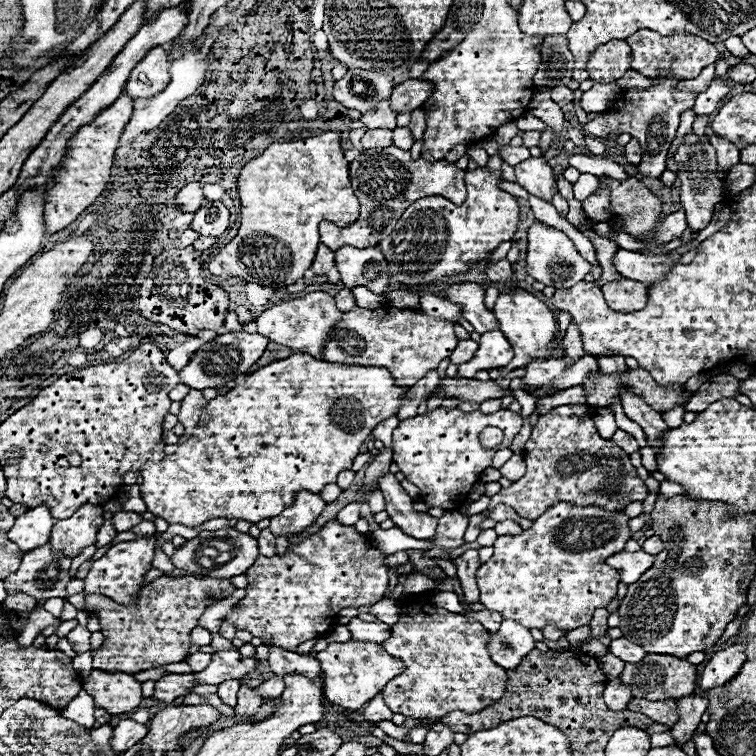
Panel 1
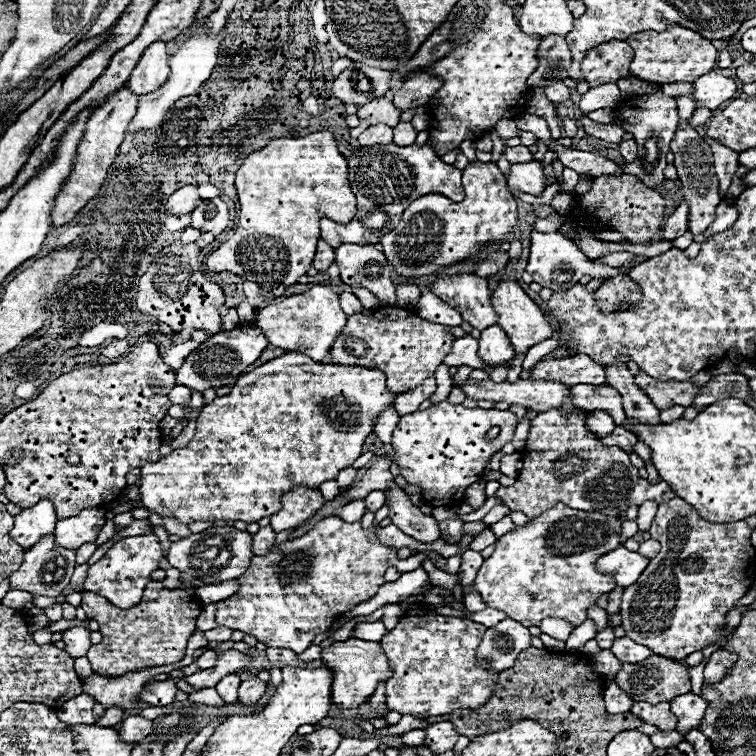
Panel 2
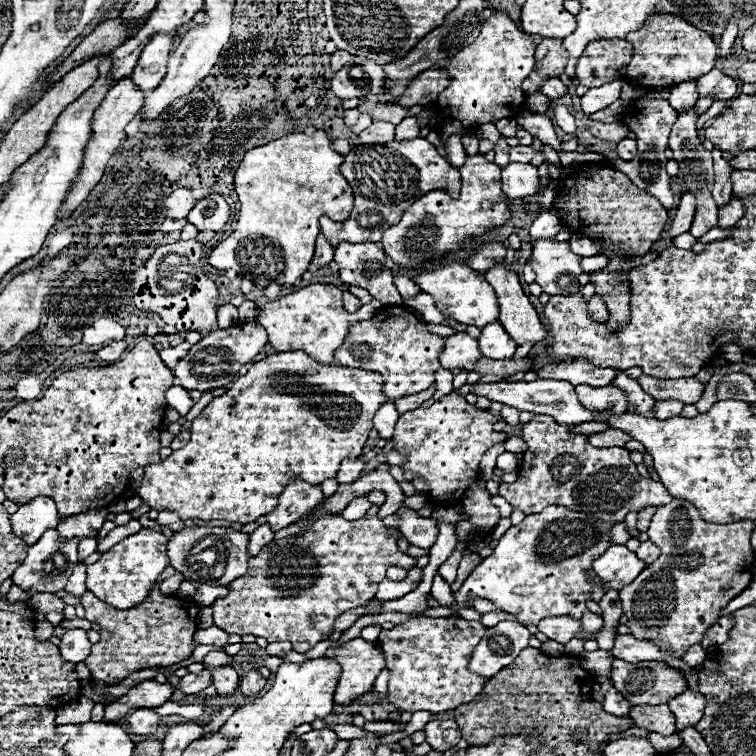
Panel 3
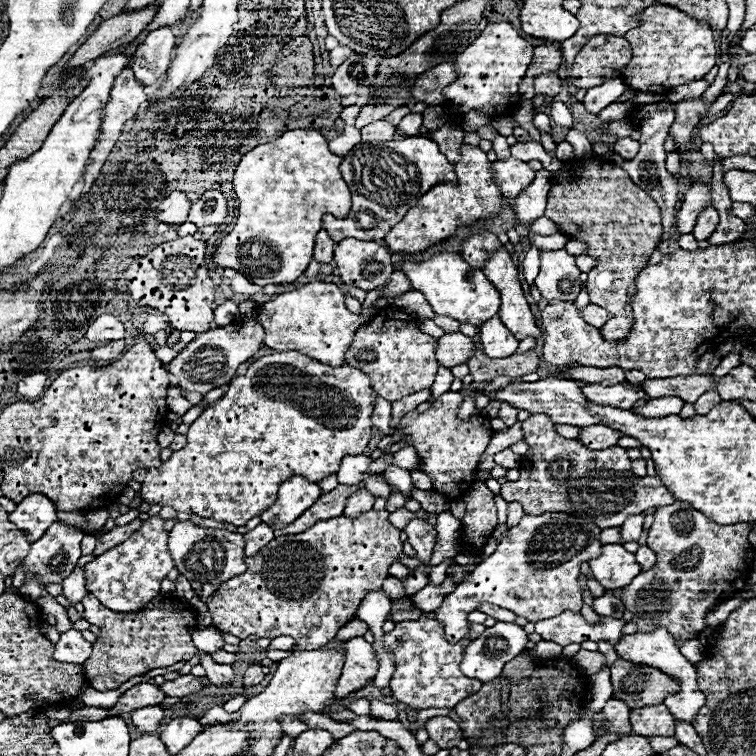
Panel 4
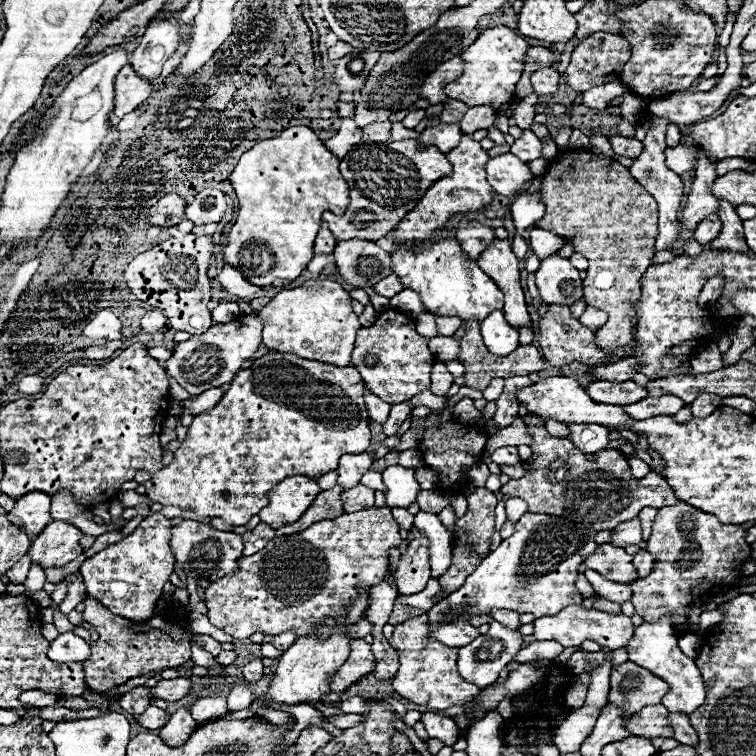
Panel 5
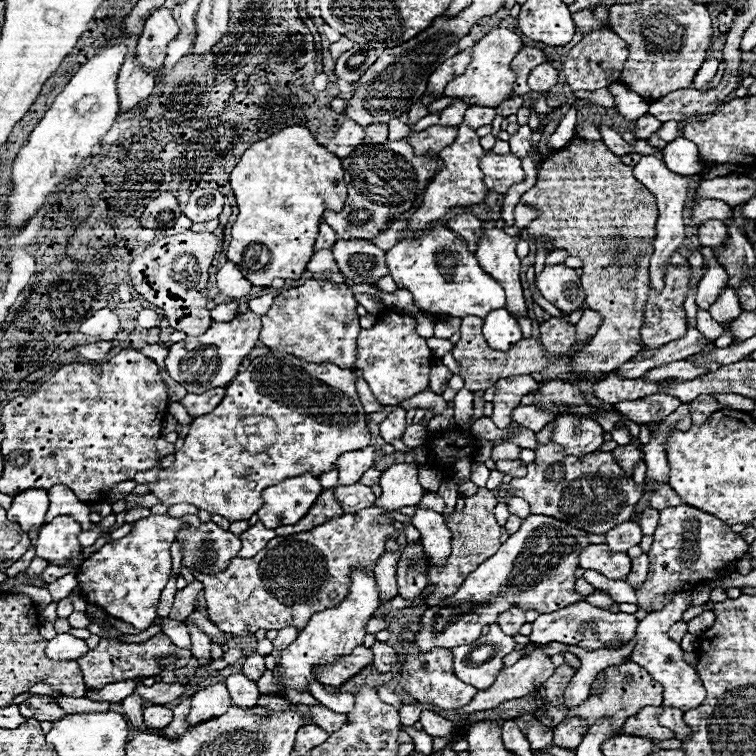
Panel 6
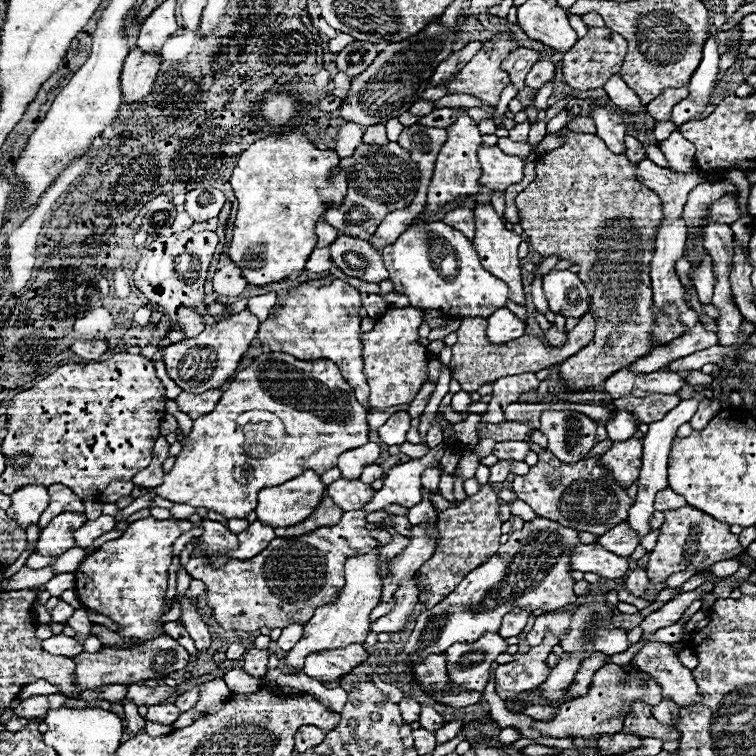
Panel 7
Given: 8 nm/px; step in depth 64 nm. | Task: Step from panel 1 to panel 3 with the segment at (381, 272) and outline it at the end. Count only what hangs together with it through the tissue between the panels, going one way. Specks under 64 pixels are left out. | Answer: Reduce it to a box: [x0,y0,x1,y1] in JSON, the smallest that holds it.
[334,242,402,306]

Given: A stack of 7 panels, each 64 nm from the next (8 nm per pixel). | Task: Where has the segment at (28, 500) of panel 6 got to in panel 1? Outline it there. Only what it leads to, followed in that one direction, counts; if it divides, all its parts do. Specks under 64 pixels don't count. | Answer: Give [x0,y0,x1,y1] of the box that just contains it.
[8,504,54,552]

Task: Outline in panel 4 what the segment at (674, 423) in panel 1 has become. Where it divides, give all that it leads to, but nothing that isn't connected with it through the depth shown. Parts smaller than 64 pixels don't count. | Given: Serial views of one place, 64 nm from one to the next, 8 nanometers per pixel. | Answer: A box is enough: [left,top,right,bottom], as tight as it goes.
[632,398,684,418]

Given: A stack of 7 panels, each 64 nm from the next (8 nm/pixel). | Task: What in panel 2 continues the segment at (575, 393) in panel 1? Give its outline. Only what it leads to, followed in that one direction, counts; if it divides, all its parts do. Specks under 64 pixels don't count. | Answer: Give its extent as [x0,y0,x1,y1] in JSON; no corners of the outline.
[572,384,626,424]

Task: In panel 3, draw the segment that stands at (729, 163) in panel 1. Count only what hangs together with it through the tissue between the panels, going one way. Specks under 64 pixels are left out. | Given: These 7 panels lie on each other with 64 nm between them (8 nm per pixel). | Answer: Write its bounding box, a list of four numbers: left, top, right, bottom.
[712,150,732,208]

